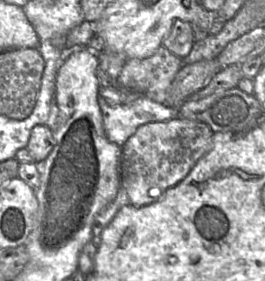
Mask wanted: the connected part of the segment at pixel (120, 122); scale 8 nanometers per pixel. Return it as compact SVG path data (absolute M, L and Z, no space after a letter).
M144 95L117 105L110 105L104 98L98 96L98 102L107 138L120 147L140 126L179 117L178 108L155 102Z

